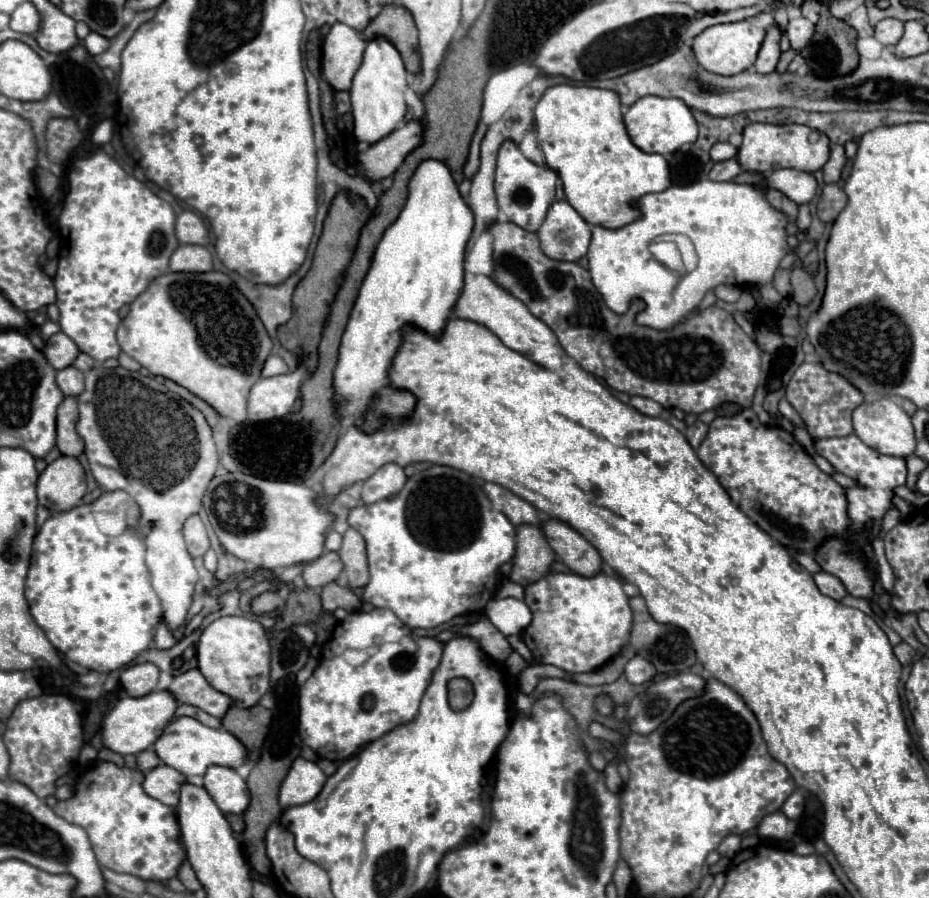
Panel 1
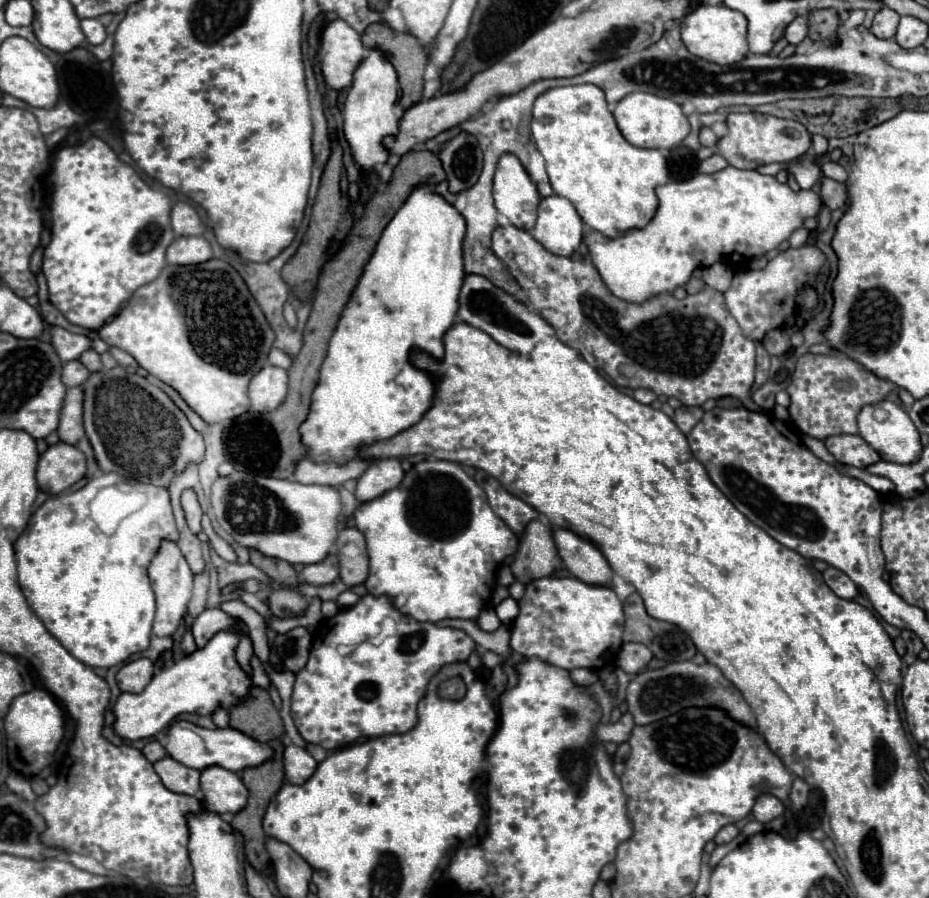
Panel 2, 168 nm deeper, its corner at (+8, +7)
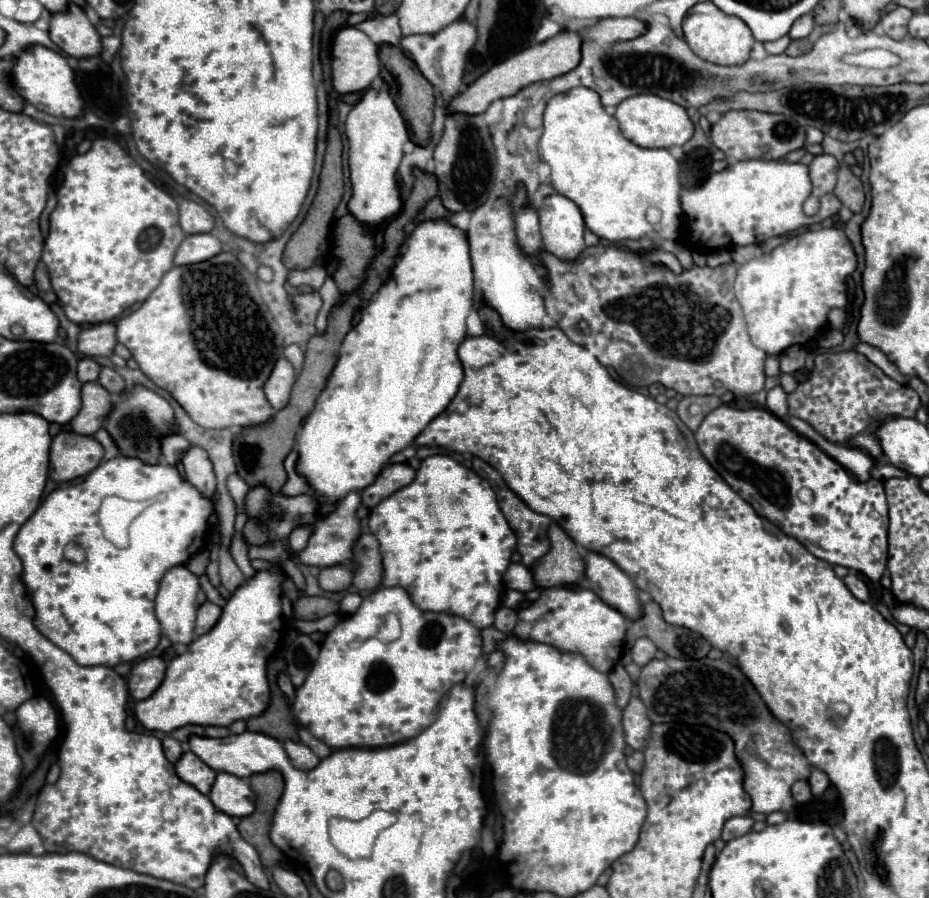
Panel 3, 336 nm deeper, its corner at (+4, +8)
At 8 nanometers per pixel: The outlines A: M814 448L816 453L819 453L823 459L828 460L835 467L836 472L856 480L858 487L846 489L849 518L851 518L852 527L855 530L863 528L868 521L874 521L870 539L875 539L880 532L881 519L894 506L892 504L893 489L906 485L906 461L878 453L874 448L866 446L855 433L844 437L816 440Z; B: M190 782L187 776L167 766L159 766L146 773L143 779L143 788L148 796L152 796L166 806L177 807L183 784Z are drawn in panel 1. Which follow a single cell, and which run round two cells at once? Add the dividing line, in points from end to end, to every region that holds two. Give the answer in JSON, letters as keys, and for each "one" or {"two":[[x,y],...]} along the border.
{"A":"one","B":"one"}

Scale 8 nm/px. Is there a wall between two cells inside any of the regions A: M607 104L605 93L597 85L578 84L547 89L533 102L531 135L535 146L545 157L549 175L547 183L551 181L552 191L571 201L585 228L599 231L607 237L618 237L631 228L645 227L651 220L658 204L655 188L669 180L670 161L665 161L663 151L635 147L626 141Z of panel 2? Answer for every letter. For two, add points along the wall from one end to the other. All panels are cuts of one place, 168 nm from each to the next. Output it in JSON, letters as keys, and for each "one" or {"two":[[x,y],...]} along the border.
{"A":"one"}

